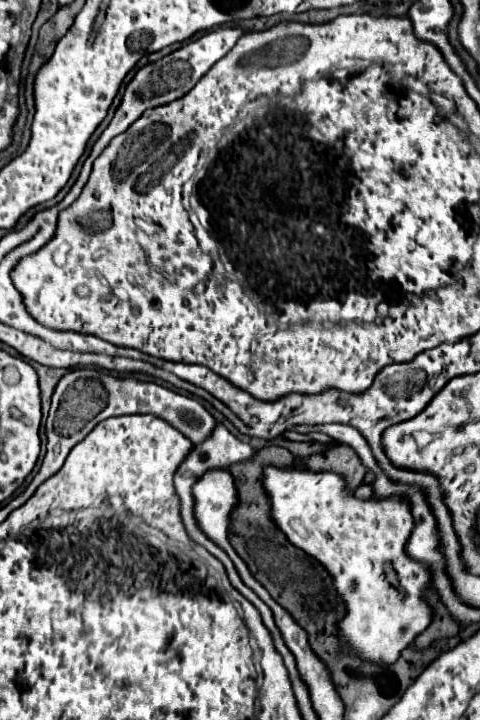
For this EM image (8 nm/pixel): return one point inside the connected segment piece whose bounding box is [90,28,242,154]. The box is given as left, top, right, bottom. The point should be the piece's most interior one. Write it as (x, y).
(157, 83)

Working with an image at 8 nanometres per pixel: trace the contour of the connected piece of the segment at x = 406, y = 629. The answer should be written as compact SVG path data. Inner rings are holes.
M268 466L266 472L264 472L264 488L270 496L270 504L272 504L272 512L274 512L274 522L278 524L278 528L282 528L282 532L288 536L288 540L302 548L306 554L314 556L316 560L320 560L328 572L334 576L334 586L338 590L338 596L346 602L346 618L342 622L338 622L338 630L340 630L340 642L342 644L350 644L354 648L354 652L358 656L362 656L364 660L372 660L372 662L378 662L378 664L392 664L394 658L400 656L400 652L412 644L412 640L430 624L430 618L432 618L432 610L430 606L426 606L426 602L422 600L422 590L428 586L430 582L430 576L428 576L428 570L424 564L412 560L404 550L402 550L402 544L406 544L408 540L408 534L414 526L412 522L412 514L410 514L410 508L404 500L400 498L394 498L394 500L376 500L376 498L370 498L366 502L358 500L350 490L346 490L346 484L344 484L344 478L340 474L334 474L334 472L310 472L310 470L302 470L302 468L292 468L292 470L280 470L280 468L274 468L274 466Z

